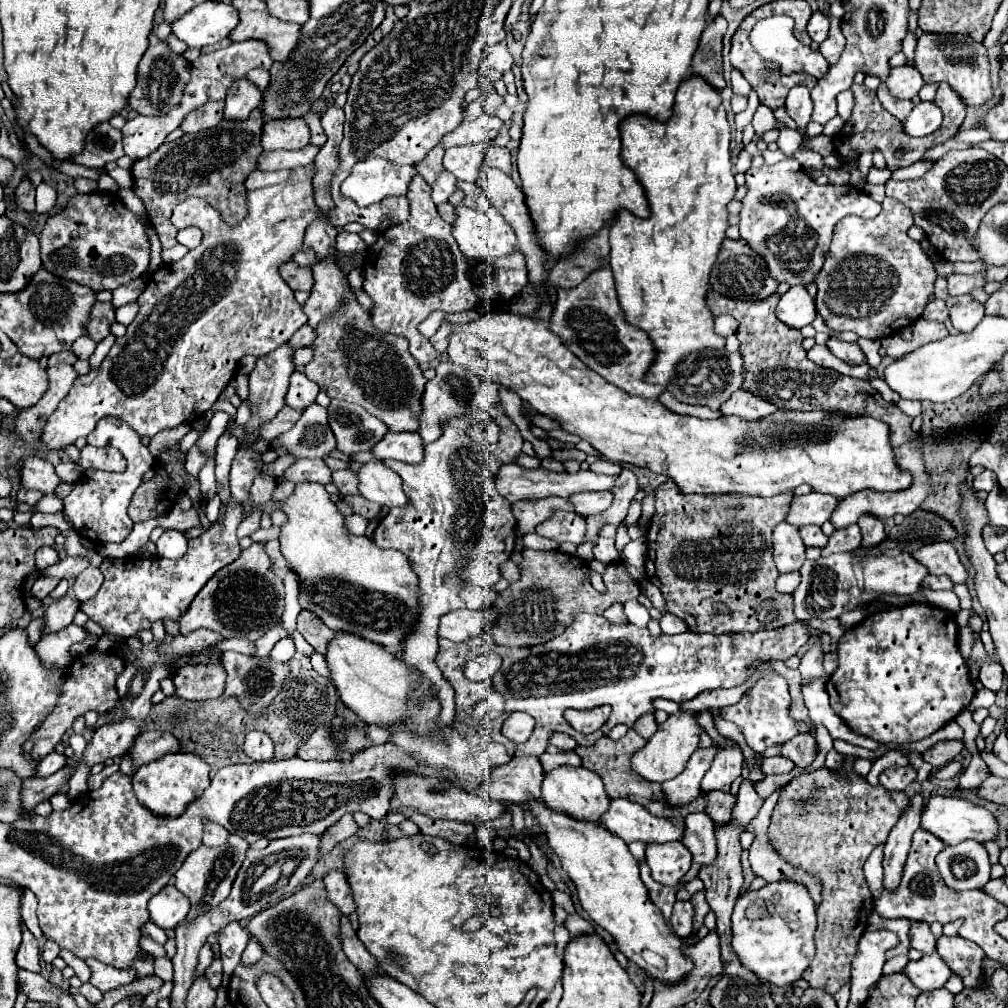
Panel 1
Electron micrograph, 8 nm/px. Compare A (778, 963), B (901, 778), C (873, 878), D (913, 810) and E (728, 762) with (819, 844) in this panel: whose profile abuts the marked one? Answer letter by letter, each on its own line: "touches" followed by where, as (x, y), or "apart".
A: touches (813, 940)
B: touches (890, 790)
C: touches (865, 877)
D: touches (896, 821)
E: apart

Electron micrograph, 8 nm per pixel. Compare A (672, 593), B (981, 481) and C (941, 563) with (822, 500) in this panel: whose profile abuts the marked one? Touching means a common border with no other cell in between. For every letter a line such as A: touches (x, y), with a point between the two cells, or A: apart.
A: touches (788, 506)
B: apart
C: apart

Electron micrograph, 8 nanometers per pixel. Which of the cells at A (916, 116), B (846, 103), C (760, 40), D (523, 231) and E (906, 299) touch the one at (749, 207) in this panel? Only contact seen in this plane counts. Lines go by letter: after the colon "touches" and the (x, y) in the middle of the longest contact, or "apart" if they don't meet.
A: apart
B: apart
C: apart
D: apart
E: touches (832, 234)

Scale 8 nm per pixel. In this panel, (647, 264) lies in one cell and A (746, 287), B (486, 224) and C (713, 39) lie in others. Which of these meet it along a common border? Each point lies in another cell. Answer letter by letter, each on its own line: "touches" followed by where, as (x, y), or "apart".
A: touches (715, 263)
B: apart
C: touches (706, 81)

